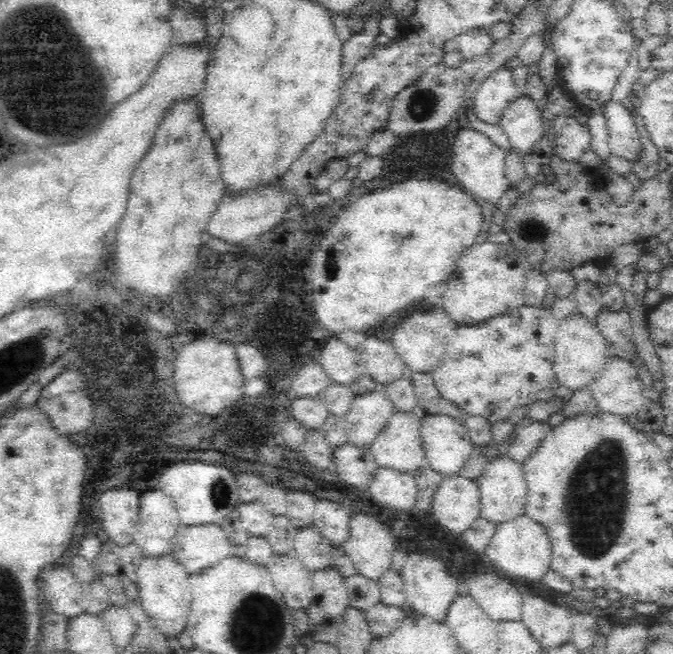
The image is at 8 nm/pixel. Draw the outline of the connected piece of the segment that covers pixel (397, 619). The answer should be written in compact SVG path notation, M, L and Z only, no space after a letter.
M382 602L364 611L366 622L373 637L382 638L392 634L406 617L401 607L388 606Z

